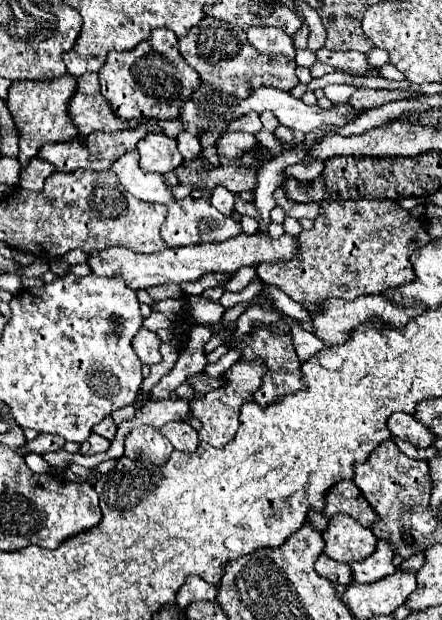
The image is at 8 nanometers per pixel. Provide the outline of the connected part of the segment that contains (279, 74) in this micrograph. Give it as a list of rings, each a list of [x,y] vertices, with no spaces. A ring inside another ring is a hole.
[[[206,16],[198,26],[194,26],[186,36],[178,40],[180,54],[184,60],[200,74],[202,80],[210,82],[216,90],[232,94],[236,98],[246,98],[254,88],[272,86],[284,92],[290,92],[298,78],[294,74],[294,58],[282,58],[272,54],[258,54],[250,42],[246,42],[246,32],[238,26],[230,26],[222,20]]]

